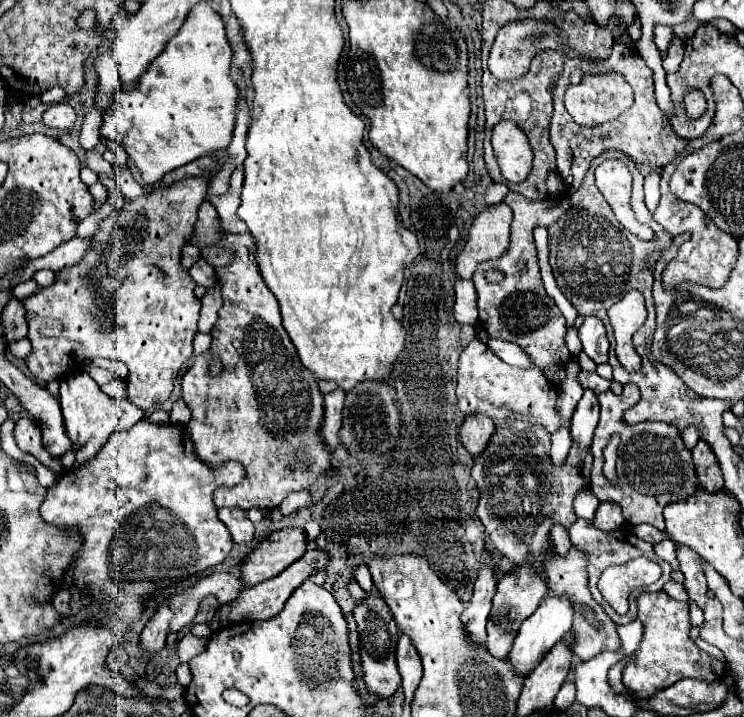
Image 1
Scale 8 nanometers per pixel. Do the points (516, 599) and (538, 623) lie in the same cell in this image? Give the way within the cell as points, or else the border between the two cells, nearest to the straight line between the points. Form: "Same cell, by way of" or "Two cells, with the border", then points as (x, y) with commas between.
Two cells, with the border (507, 660), (522, 623), (532, 616), (532, 613), (538, 608), (540, 601), (549, 594)

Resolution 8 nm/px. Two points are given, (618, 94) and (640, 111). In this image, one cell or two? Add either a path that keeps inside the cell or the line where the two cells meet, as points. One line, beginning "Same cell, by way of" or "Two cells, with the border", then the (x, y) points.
Two cells, with the border (594, 127), (599, 127), (608, 121), (617, 119), (629, 108), (633, 98), (632, 87), (628, 85), (628, 82), (618, 72), (596, 73)

